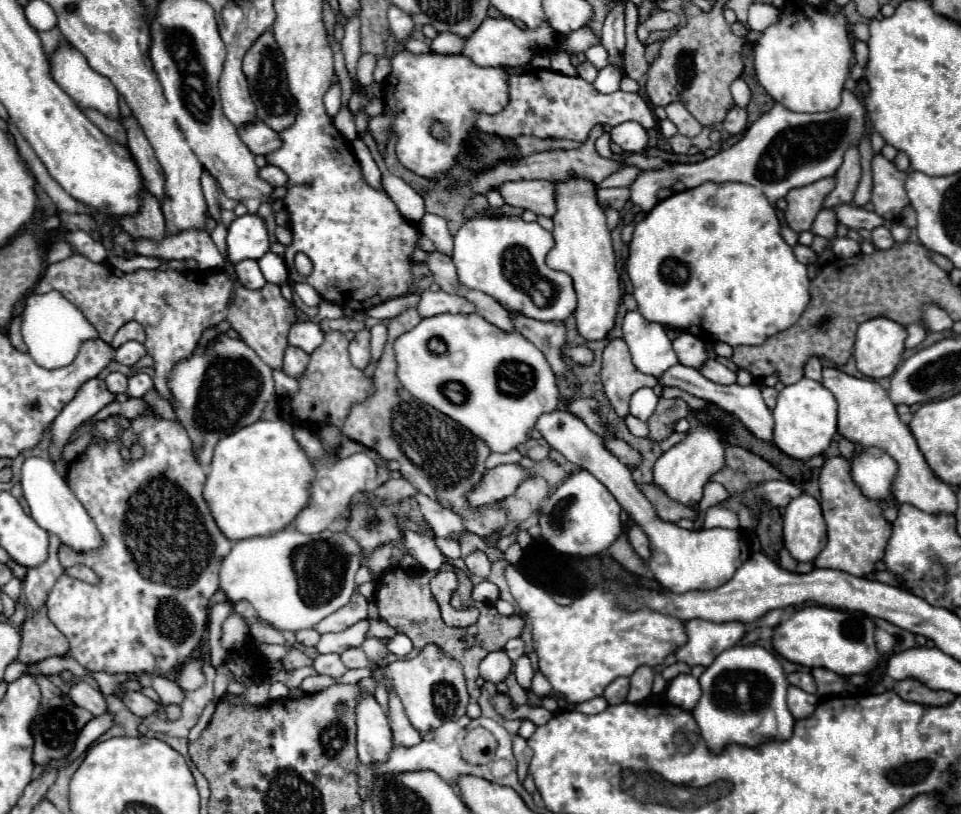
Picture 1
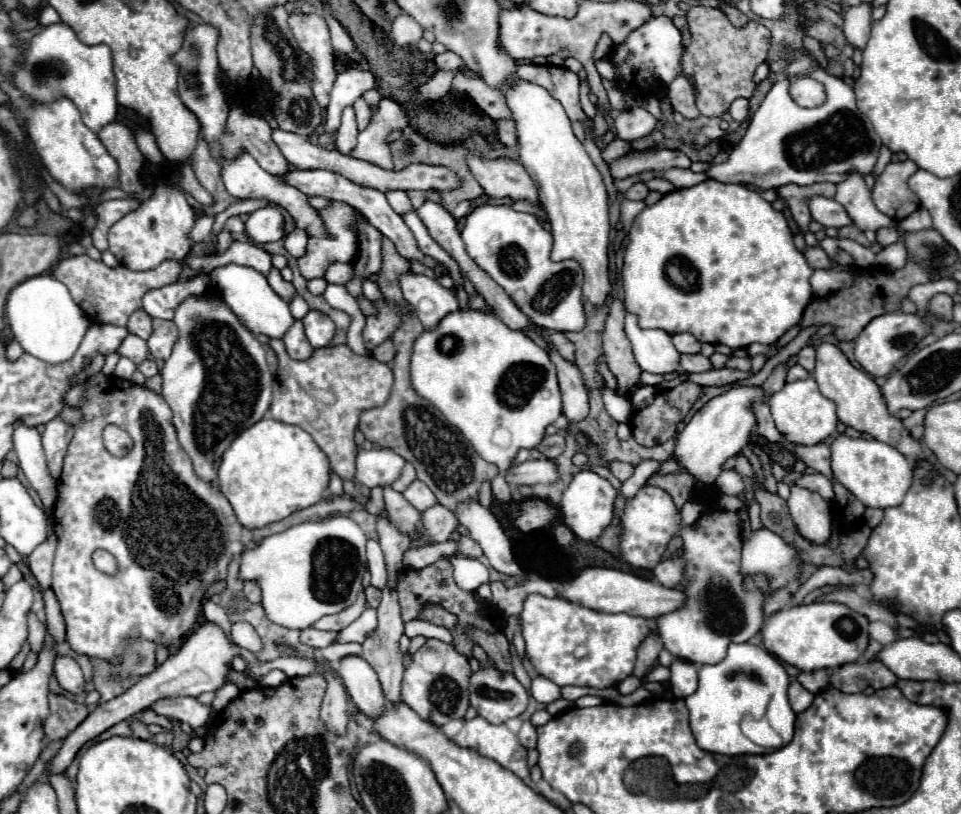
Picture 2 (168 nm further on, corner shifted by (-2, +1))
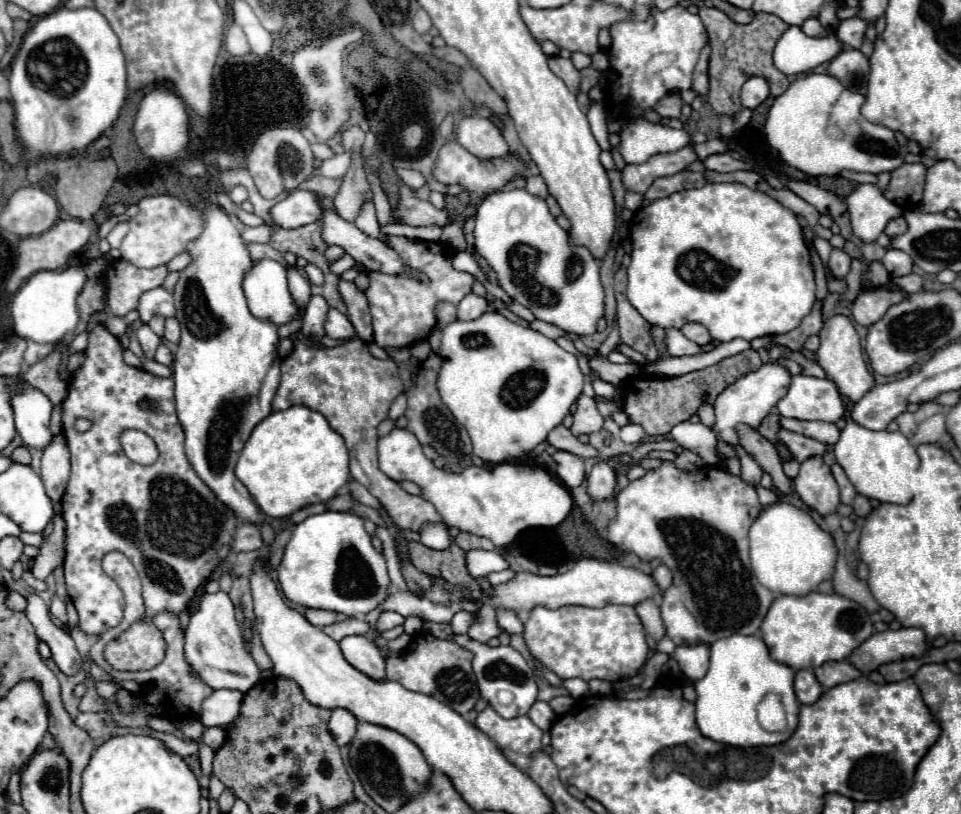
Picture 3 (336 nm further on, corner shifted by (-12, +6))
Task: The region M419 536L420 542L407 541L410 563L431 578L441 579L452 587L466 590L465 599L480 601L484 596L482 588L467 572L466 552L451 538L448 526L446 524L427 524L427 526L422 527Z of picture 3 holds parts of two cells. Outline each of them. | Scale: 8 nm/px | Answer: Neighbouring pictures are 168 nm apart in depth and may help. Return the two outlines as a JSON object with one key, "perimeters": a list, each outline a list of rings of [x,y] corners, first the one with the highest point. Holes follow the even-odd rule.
{"perimeters":[[[[427,524],[427,526],[422,527],[419,536],[421,544],[435,550],[447,549],[453,540],[446,524]]],[[[453,539],[447,549],[435,550],[421,542],[407,541],[410,563],[416,569],[434,579],[441,579],[452,587],[466,590],[465,599],[483,598],[479,583],[469,575],[466,568],[466,552]]]]}

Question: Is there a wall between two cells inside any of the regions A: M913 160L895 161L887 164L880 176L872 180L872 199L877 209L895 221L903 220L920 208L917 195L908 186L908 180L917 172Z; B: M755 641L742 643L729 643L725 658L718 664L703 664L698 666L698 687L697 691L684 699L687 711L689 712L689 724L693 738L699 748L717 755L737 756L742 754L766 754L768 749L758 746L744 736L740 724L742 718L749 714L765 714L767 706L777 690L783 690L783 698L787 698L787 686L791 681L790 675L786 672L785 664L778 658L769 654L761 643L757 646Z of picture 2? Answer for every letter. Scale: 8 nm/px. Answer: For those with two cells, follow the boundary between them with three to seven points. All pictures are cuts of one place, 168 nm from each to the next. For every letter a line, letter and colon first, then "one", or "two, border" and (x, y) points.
A: one
B: one

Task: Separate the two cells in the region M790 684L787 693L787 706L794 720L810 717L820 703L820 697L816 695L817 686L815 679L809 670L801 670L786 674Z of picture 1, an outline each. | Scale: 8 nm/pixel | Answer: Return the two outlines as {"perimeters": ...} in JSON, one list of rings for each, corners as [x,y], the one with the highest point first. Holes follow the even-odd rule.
{"perimeters":[[[[801,670],[791,674],[786,674],[786,679],[788,679],[790,685],[799,687],[799,689],[803,689],[806,693],[816,694],[817,692],[815,679],[809,670]]],[[[790,685],[787,693],[787,706],[794,720],[810,717],[820,703],[820,697],[816,694],[806,693],[803,689]]]]}

